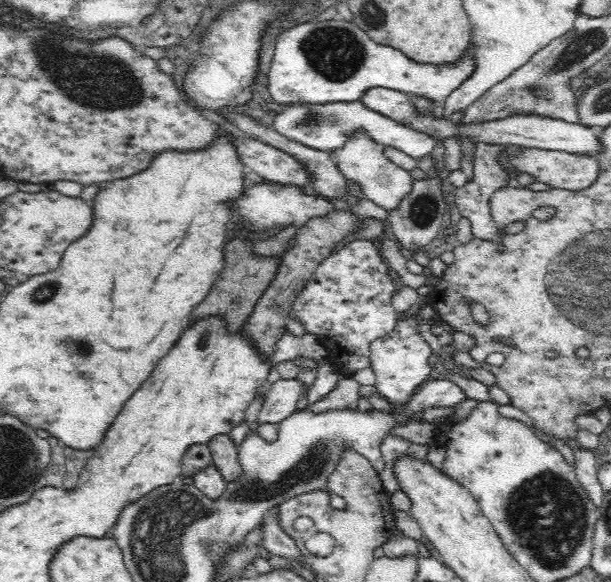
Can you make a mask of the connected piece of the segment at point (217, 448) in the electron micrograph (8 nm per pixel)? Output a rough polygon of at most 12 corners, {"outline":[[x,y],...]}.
{"outline":[[229,434],[209,441],[212,465],[228,482],[243,476]]}

